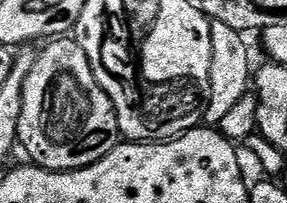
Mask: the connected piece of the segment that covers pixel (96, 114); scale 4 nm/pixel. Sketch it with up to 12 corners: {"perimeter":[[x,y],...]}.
{"perimeter":[[75,38],[45,43],[24,83],[33,165],[85,168],[121,143]]}

